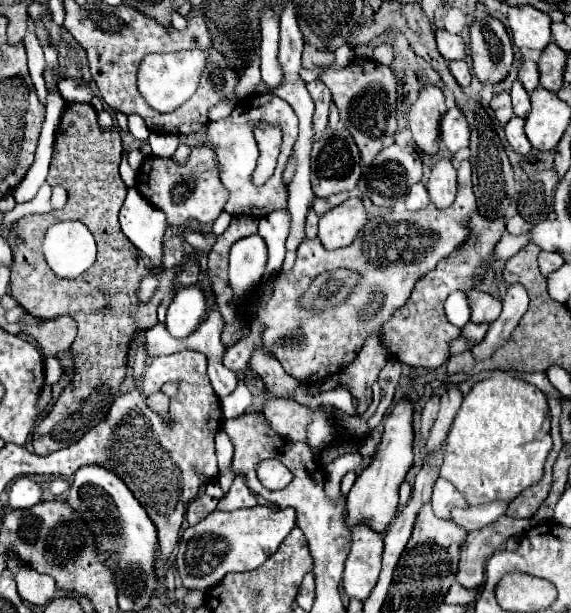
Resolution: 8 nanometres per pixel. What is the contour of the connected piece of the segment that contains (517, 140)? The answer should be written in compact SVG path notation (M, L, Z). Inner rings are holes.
M513 116L513 118L507 122L507 126L505 126L507 142L509 142L509 144L513 146L513 150L515 150L517 154L521 154L521 156L525 156L525 154L531 152L531 144L529 144L525 132L523 132L523 124L525 124L523 118Z

